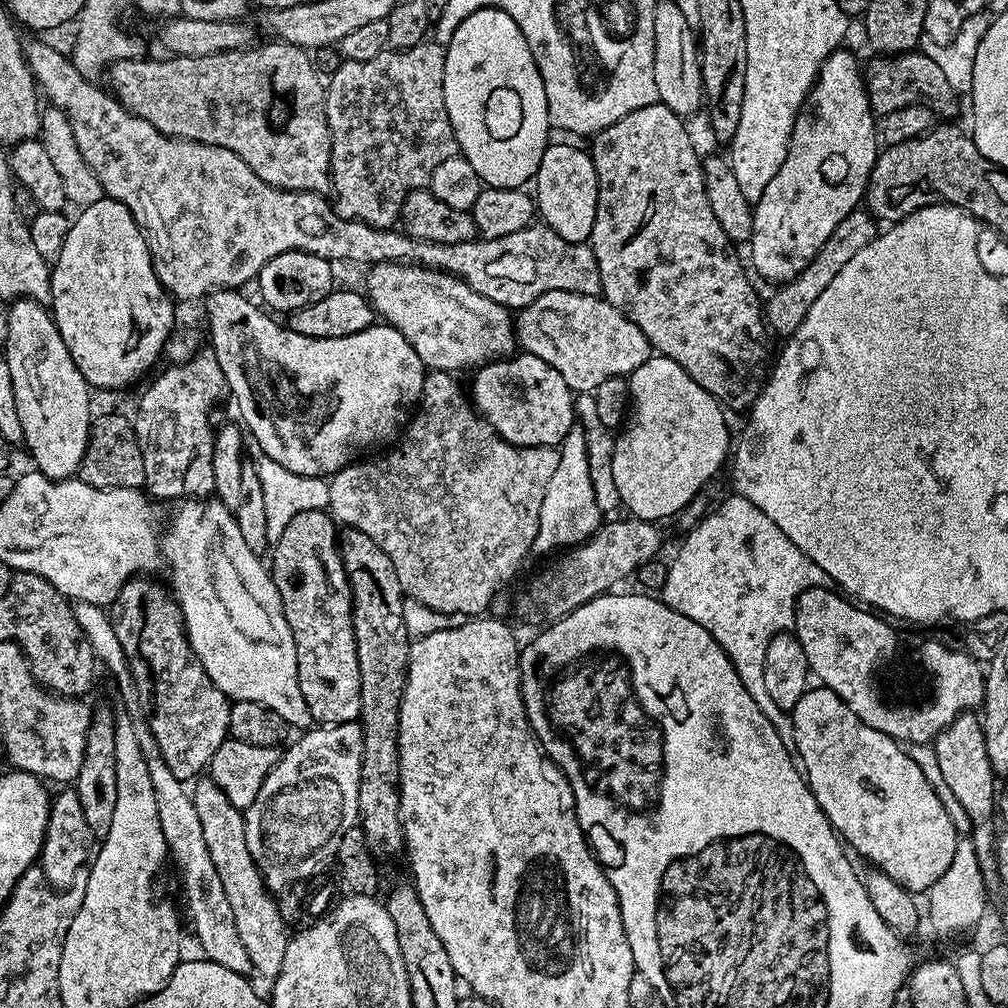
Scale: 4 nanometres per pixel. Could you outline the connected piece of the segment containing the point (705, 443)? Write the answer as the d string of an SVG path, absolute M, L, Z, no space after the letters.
M652 354L649 355L648 360L646 362L642 362L642 366L638 366L635 368L634 371L631 372L631 374L627 377L628 382L628 399L630 401L630 411L626 417L626 423L623 425L622 431L619 433L621 434L620 437L615 437L614 443L611 445L610 448L610 465L612 464L612 484L614 487L616 487L616 492L618 495L620 495L620 500L622 503L625 504L626 507L629 508L631 515L635 517L635 519L638 520L647 520L649 522L661 522L660 520L664 520L667 518L667 516L670 516L670 518L675 517L677 513L680 513L684 507L687 506L688 503L691 502L692 499L694 499L695 496L699 495L700 493L703 493L705 491L704 484L708 484L712 480L712 475L715 474L716 471L719 470L720 467L725 467L726 461L729 459L730 456L730 440L728 444L728 424L726 421L724 421L724 415L726 415L725 409L719 404L715 398L710 395L706 390L702 390L702 386L698 386L698 382L694 382L694 378L690 378L690 374L686 374L686 370L682 370L682 366L678 366L678 362L674 362L670 358L666 358L665 356L659 355L659 354Z

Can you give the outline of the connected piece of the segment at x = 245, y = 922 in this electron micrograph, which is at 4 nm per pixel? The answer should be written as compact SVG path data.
M201 779L196 786L196 790L191 791L192 802L202 822L204 842L236 919L238 938L249 954L253 973L265 976L265 981L271 982L282 968L282 958L286 958L290 931L284 925L284 916L280 913L279 906L272 901L275 899L265 887L260 872L246 849L243 813L229 802L211 779Z

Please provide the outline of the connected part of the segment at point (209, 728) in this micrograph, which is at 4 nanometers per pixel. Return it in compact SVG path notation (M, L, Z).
M148 578L127 580L110 606L110 617L114 634L118 634L118 642L122 642L122 650L128 659L128 668L132 671L135 695L138 697L156 694L156 705L152 708L152 716L150 715L150 727L152 737L158 742L158 750L166 766L178 779L192 782L201 775L200 771L203 773L209 767L215 752L224 740L229 739L230 700L218 690L207 674L201 671L188 644L186 632L180 636L180 654L174 654L174 672L180 672L178 680L172 678L170 684L164 684L164 680L162 684L158 684L158 674L155 673L154 667L155 657L149 655L146 648L146 638L152 626L147 609L147 591L152 583L153 581Z

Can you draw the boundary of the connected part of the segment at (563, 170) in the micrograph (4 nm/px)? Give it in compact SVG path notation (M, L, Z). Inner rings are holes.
M549 143L534 177L534 199L538 216L566 242L583 244L591 241L594 218L598 210L598 174L587 151L572 144Z

